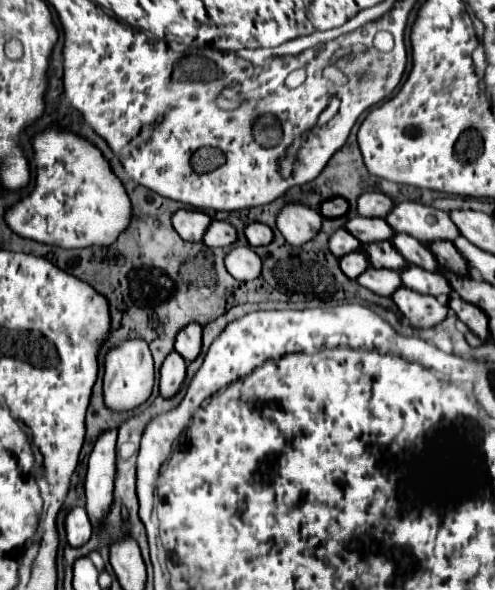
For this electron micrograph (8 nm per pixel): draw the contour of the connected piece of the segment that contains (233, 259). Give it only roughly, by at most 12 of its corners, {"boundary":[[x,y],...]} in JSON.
{"boundary":[[233,247],[227,271],[239,281],[261,275],[261,257],[249,247]]}

